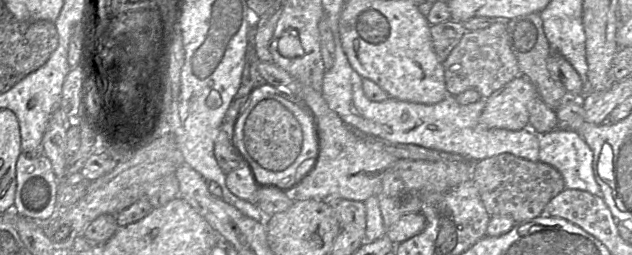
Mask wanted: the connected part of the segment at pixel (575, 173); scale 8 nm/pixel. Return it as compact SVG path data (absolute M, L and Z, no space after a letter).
M559 127L549 133L538 135L538 139L539 161L559 171L563 177L565 188L588 191L603 198L593 171L593 151L578 132Z

